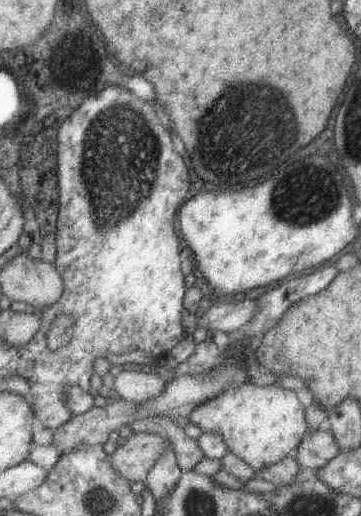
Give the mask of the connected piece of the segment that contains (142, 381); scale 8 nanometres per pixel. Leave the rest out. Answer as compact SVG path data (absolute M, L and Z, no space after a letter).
M122 371L116 378L113 388L119 397L138 404L144 404L161 397L166 392L168 379L160 373Z

